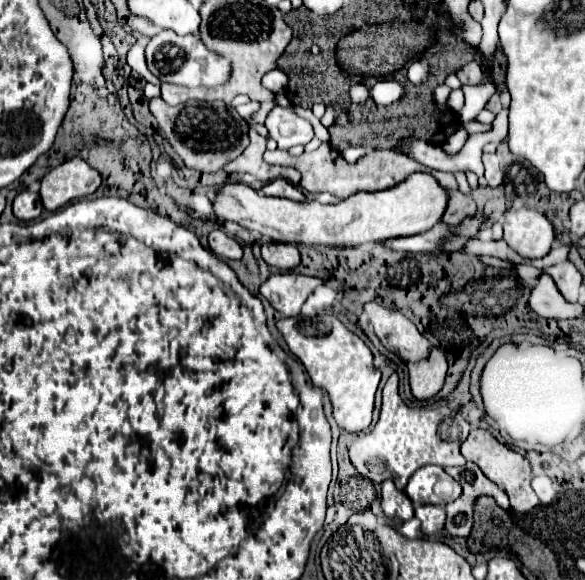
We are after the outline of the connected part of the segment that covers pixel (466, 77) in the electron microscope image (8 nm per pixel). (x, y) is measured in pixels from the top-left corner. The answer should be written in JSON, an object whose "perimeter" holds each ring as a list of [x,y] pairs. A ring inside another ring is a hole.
{"perimeter":[[[473,60],[460,69],[460,81],[462,85],[479,84],[482,81],[483,72],[480,64]]]}

